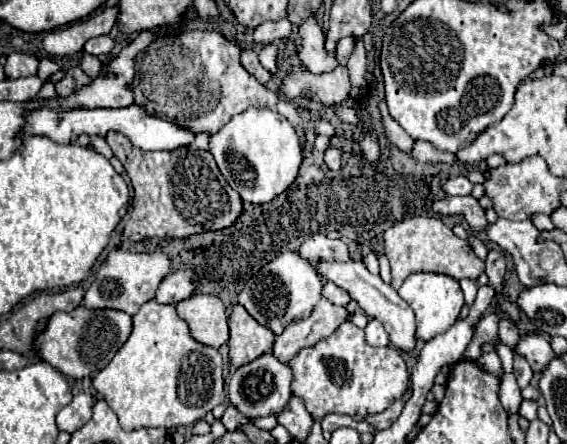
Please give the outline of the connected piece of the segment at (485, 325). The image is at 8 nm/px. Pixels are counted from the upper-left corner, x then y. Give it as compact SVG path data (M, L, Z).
M489 314L489 316L483 316L475 328L475 334L473 334L473 340L469 342L467 350L463 352L461 360L467 358L467 360L473 360L473 350L475 348L481 348L483 344L495 344L497 340L497 322L499 322L499 316L497 314Z

